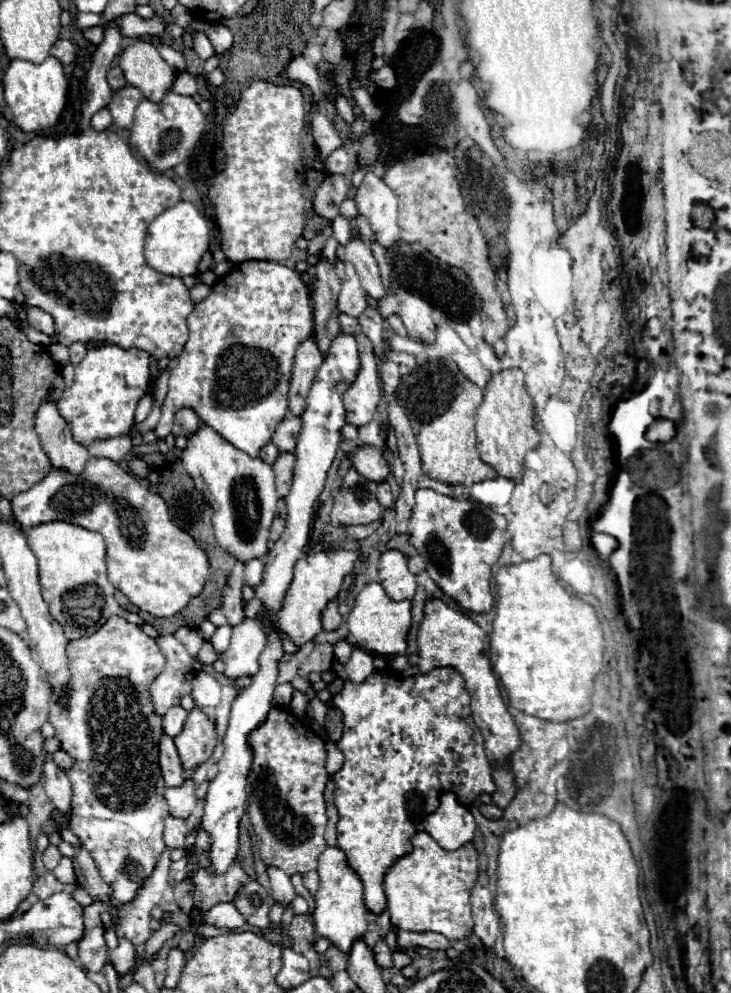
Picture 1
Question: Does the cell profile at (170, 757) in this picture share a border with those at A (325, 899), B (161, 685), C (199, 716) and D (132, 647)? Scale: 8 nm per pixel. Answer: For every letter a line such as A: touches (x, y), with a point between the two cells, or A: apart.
A: apart
B: apart
C: touches (178, 755)
D: touches (158, 761)

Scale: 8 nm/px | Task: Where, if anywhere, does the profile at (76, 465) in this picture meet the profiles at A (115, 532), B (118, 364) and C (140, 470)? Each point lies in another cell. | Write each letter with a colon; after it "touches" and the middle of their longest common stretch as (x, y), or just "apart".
A: touches (71, 473)
B: touches (69, 426)
C: apart

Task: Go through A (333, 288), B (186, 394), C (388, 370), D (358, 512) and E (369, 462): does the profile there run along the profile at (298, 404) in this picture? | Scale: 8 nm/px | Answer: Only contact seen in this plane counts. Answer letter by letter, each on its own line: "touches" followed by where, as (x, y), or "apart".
A: touches (317, 347)
B: touches (291, 374)
C: apart
D: apart
E: apart

